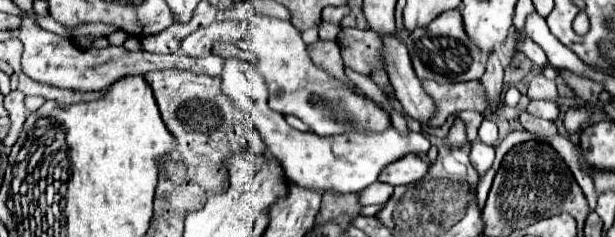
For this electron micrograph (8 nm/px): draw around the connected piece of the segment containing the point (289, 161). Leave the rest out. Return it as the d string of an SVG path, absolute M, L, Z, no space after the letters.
M226 57L220 87L222 93L232 101L232 105L240 109L242 115L256 125L256 129L262 135L262 141L266 143L266 151L280 161L284 175L300 187L336 193L360 193L362 189L378 181L378 175L386 165L402 159L408 153L424 157L430 149L430 141L422 133L408 131L406 135L400 135L398 129L394 129L392 125L382 133L354 131L332 137L320 137L312 131L302 133L290 127L284 121L284 115L268 107L268 91L262 75L256 69L252 69L252 63L242 59Z

